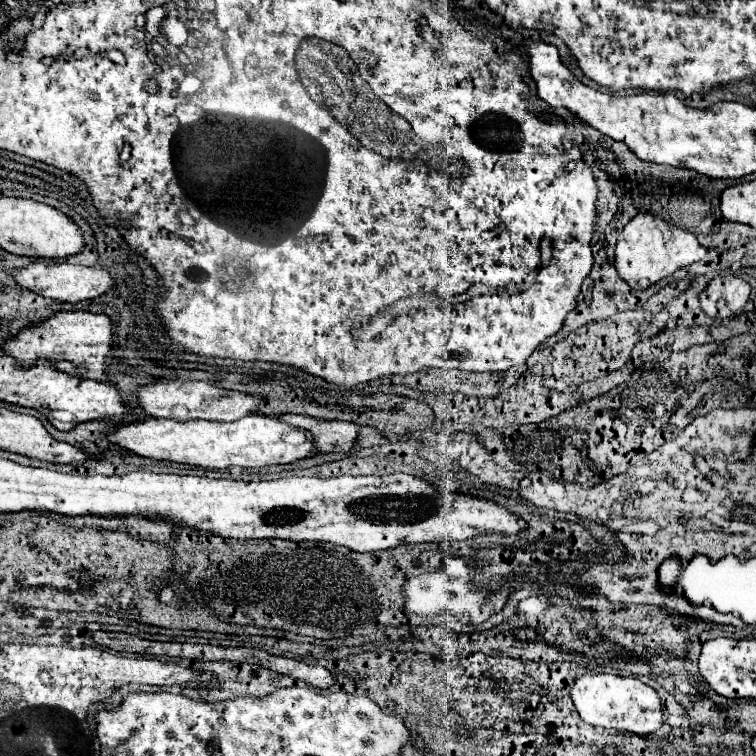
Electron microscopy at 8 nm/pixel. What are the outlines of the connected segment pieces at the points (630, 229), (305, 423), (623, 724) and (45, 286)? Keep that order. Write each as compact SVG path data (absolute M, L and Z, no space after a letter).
M640 212L624 226L620 240L616 242L614 268L618 276L628 282L630 288L646 290L658 280L674 274L678 268L700 262L704 256L706 256L706 248L698 242L698 238L692 232L674 226L662 220L660 216Z
M280 414L276 416L280 422L286 422L290 426L308 430L312 434L312 442L316 452L348 452L356 440L358 426L352 422L328 422L328 420L316 420L312 416L302 414Z
M584 674L576 678L570 688L570 698L580 718L592 726L626 730L632 734L650 734L658 730L662 722L662 702L654 688L636 678L624 678L616 674Z
M68 262L64 264L28 264L24 268L12 270L12 278L20 288L26 288L30 292L36 292L44 298L62 300L62 302L80 302L80 300L92 300L102 296L106 290L112 288L112 276L104 272L100 266L72 266Z

